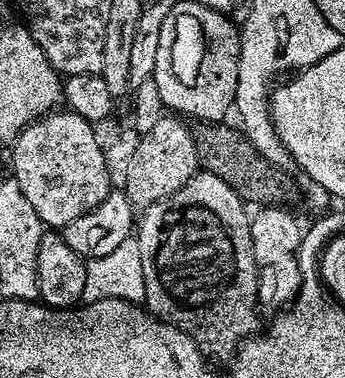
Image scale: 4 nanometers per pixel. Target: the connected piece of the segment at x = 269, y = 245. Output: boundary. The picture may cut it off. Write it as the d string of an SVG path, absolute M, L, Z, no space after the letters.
M260 207L250 217L250 239L258 279L256 300L261 310L280 311L291 306L300 293L300 284L304 282L299 258L302 248L300 225L286 210L284 207Z

